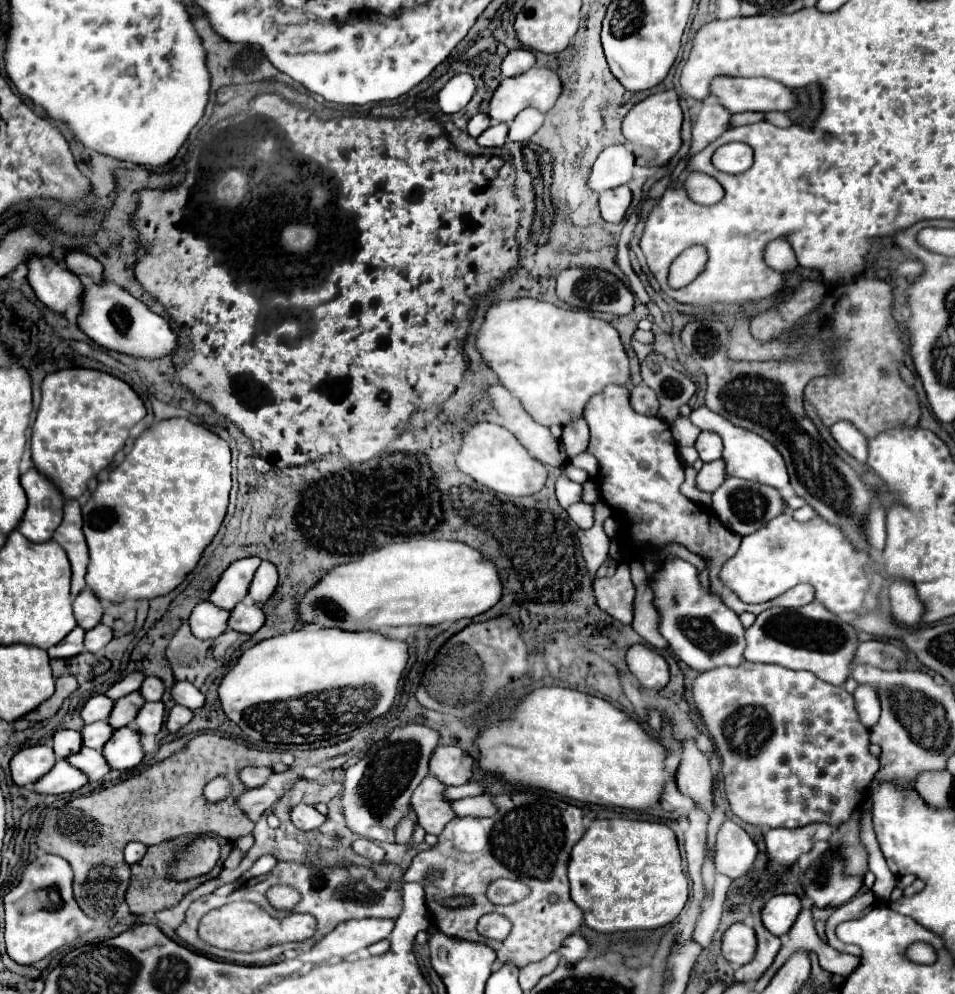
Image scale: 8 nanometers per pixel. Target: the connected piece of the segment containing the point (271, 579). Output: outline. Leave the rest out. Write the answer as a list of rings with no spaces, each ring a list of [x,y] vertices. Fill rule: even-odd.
[[[261,562],[261,566],[257,568],[255,572],[255,578],[249,586],[249,596],[253,602],[265,602],[271,594],[273,594],[273,588],[277,586],[277,570],[271,562]]]

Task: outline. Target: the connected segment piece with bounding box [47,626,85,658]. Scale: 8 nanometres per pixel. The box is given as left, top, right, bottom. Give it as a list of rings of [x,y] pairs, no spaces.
[[[75,626],[73,632],[69,632],[69,636],[65,636],[59,644],[55,644],[53,648],[47,650],[49,658],[71,658],[71,656],[77,656],[79,652],[83,652],[83,636],[85,636],[85,630]]]

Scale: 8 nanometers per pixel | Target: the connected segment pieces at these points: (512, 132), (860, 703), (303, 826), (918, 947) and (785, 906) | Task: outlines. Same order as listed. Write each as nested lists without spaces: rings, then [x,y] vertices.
[[[525,108],[517,114],[513,122],[509,122],[509,140],[529,140],[543,124],[543,114],[535,108]]]
[[[859,685],[853,692],[853,698],[861,724],[865,728],[874,726],[881,714],[881,705],[876,689],[870,685]]]
[[[299,804],[291,810],[291,820],[299,830],[315,830],[325,822],[325,816],[319,814],[313,806]]]
[[[923,942],[912,944],[907,949],[906,955],[910,955],[910,960],[919,964],[932,964],[937,959],[935,950]]]
[[[777,894],[771,896],[761,908],[761,922],[771,934],[783,936],[789,932],[793,920],[797,920],[799,910],[801,900],[795,894]]]

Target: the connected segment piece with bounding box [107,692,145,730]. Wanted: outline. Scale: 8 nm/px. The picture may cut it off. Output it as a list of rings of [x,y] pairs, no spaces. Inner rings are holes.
[[[131,692],[131,696],[123,696],[121,700],[115,702],[115,706],[113,706],[113,710],[111,710],[107,722],[109,722],[115,730],[127,726],[127,724],[133,720],[133,716],[141,710],[141,704],[143,704],[143,702],[145,702],[145,700],[141,700],[141,694],[139,694],[139,692]]]

